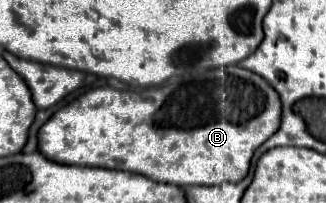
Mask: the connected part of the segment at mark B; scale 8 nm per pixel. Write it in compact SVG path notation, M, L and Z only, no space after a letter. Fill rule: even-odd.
M237 65L235 75L229 75L225 69L209 69L193 81L177 83L177 87L167 83L143 91L119 91L113 87L91 89L59 109L39 129L39 151L51 161L63 165L121 169L181 187L219 185L225 181L237 183L245 179L255 149L279 129L281 113L279 93L275 93L275 89L261 75Z

